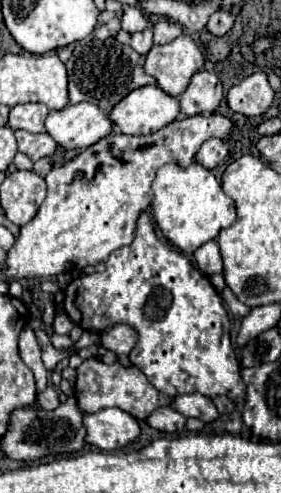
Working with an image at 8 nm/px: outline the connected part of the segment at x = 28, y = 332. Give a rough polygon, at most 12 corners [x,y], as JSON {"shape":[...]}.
{"shape":[[31,326],[21,332],[19,352],[43,392],[45,366]]}

